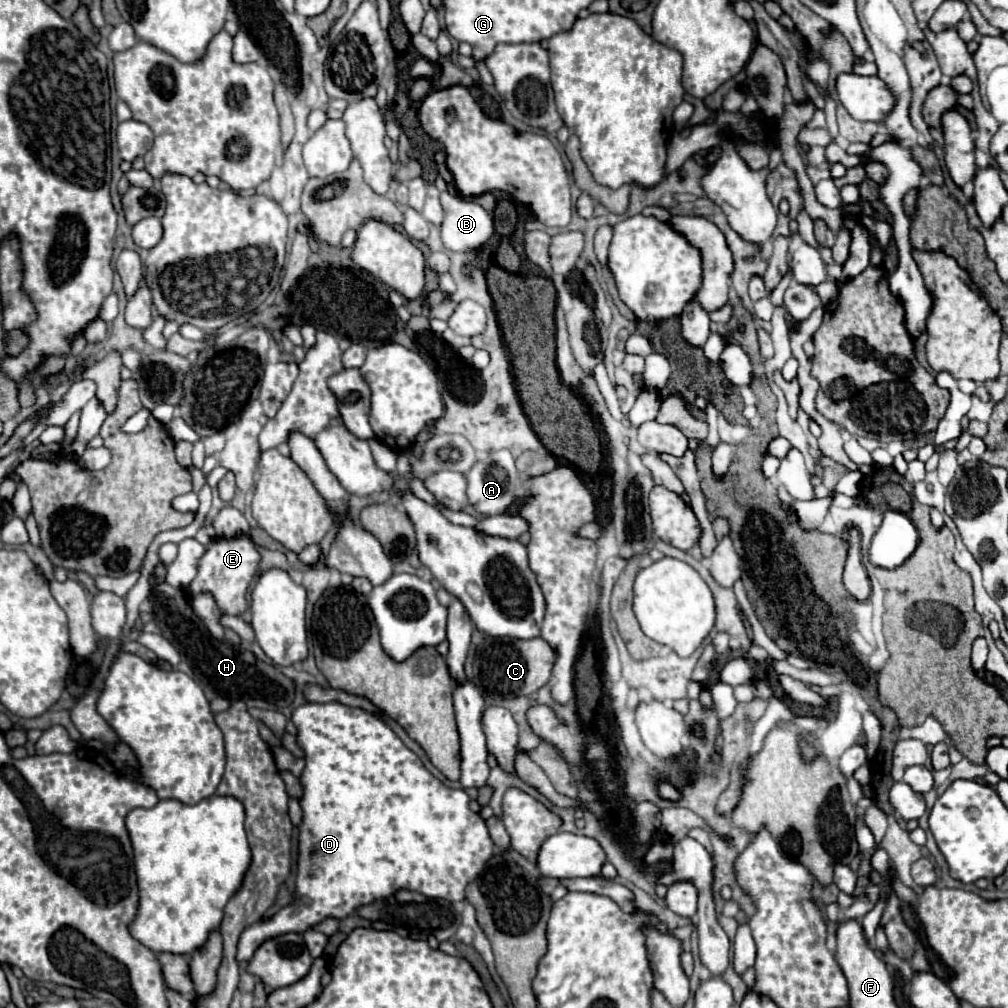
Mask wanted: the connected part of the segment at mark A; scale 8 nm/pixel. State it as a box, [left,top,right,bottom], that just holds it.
[468,450,520,516]

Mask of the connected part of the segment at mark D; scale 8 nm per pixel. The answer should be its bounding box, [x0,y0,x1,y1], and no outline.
[236,702,494,960]

